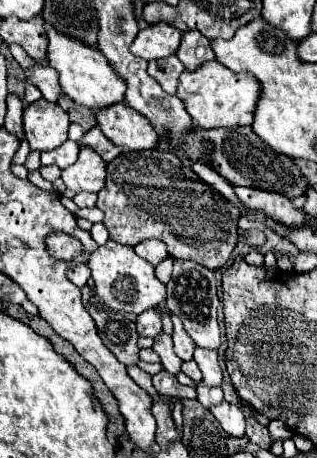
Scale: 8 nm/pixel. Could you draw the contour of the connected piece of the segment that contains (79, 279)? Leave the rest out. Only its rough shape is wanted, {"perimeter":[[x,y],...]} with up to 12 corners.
{"perimeter":[[78,264],[68,272],[76,286],[86,286],[90,280],[90,268],[86,264]]}

